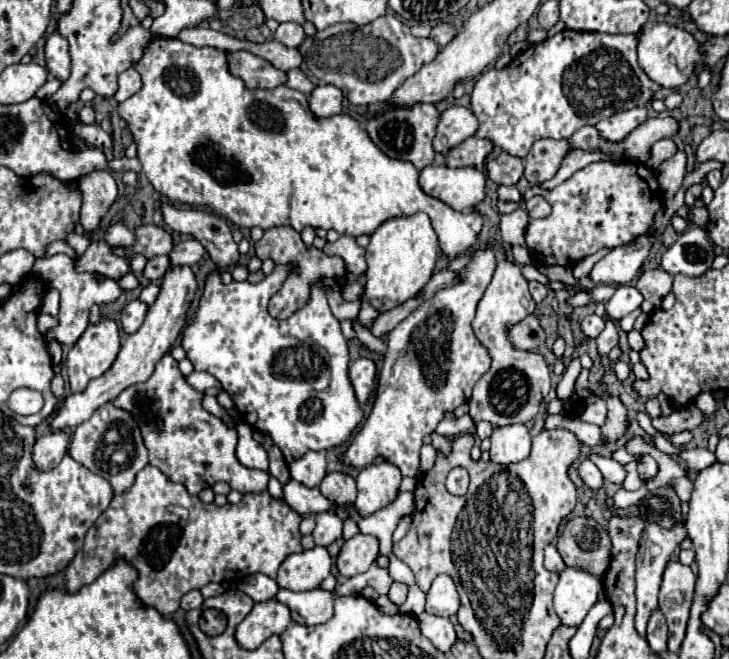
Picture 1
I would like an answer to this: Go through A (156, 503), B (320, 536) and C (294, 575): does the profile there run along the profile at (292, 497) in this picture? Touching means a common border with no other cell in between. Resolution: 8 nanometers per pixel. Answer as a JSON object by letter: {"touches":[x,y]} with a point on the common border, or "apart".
{"A":{"touches":[292,508]},"B":{"touches":[323,511]},"C":"apart"}

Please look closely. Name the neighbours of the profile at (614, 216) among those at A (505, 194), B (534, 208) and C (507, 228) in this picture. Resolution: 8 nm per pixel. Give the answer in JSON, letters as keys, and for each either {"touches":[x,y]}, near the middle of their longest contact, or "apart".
{"A":{"touches":[510,202]},"B":{"touches":[548,204]},"C":{"touches":[513,210]}}

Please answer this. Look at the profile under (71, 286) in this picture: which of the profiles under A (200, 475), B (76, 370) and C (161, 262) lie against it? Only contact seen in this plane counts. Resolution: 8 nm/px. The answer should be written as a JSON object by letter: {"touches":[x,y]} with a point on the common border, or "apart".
{"A":"apart","B":{"touches":[82,334]},"C":"apart"}

